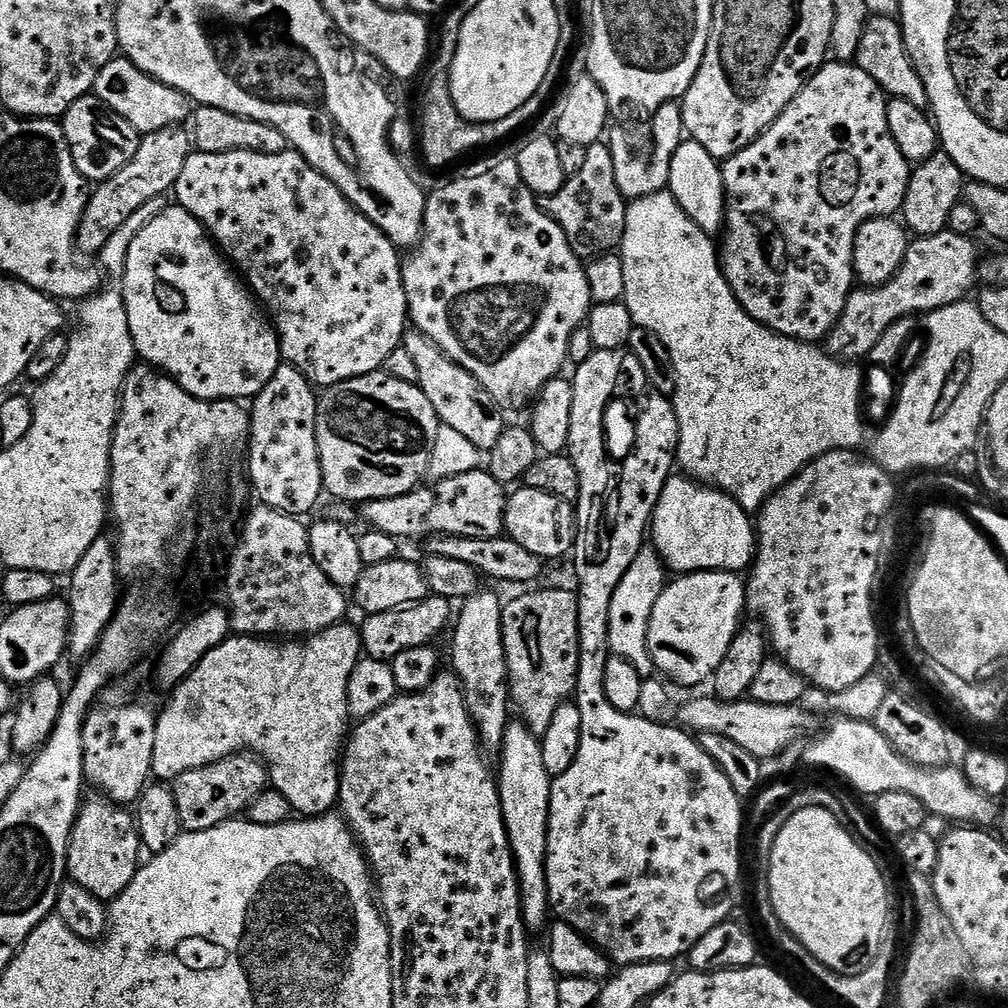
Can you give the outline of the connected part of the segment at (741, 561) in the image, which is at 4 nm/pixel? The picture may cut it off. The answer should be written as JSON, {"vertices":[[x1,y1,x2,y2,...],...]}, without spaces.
{"vertices":[[673,474,664,483,650,521,650,544,664,561,665,569,673,568,673,573,740,574,751,569,756,554,756,529,750,513,727,492,683,474]]}

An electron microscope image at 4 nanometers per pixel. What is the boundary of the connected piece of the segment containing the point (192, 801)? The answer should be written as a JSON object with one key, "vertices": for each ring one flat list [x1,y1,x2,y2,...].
{"vertices":[[235,752,210,766,190,770,171,781,174,802,178,805,180,827,184,832,201,832,247,813,248,808,269,787,268,769,259,756]]}

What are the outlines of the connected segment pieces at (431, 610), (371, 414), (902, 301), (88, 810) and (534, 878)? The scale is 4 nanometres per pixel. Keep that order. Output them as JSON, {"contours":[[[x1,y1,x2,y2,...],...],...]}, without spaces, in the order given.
{"contours":[[[429,594,416,604,408,604,405,608,369,612,363,618,364,624,359,625,360,643,365,657,373,660,392,662,403,651,415,647,424,647,433,643,435,636,440,636,453,623,454,604,446,597]],[[381,370,371,372,369,376,359,376,350,378,341,384,335,384,332,388,325,388,319,393,316,401,316,437,318,438,318,454,320,455,320,465,322,466,322,478,324,479,324,492,332,495,337,501,347,502,353,506,363,506,369,500,389,500,398,498,407,492,413,492,421,487,422,481,428,476,430,466,431,451,434,450,435,438,442,425,441,420,434,412,426,394,420,389,419,384,407,384,398,378,389,376,387,372]],[[947,230,938,233,936,236,921,236,913,239,908,245,902,266,882,285,881,288,857,287,848,296,846,310,842,310,842,318,832,327,826,337,826,351,829,356,847,362,863,361,877,345,882,334,892,323,899,319,915,317,916,312,927,314,937,312,939,308,945,308,951,304,957,304,959,300,965,299,972,288,972,283,978,280,978,269,982,264,982,255,976,249,977,241,970,236,954,234]],[[107,798,99,799,85,799,80,815,76,817,76,825,72,827,72,837,68,847,68,876,71,883,82,886,85,890,90,890,90,894,94,894,102,901,111,902,118,899,126,890,126,886,130,886,130,882,135,878,136,869,142,863,142,857,140,857,142,845,135,815,127,807,113,804]],[[523,722,509,723,504,735,504,746,498,759,500,759,498,787,504,825,508,831,512,857,516,859,516,876,520,879,520,912,524,916,525,929,535,934,544,923,547,925,550,920,546,854,548,853,548,811,553,777,548,775,546,766,542,766,540,740]]]}

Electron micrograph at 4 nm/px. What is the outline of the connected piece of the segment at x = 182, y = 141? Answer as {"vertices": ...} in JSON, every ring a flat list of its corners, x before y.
{"vertices":[[184,126,149,132,141,139,138,154,118,170,108,180,99,181,91,189,88,205,80,219,76,231,76,250,81,257,95,257,106,246,108,239,138,210,138,206,146,206,159,196,167,197,175,189,179,176,182,175,182,166,186,166,186,158,191,156,194,145,189,129]]}

